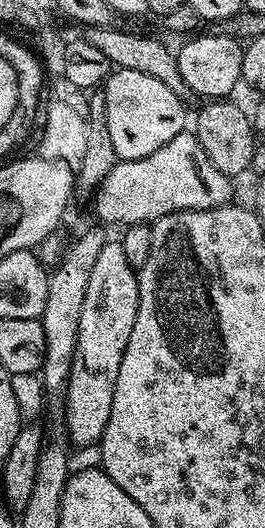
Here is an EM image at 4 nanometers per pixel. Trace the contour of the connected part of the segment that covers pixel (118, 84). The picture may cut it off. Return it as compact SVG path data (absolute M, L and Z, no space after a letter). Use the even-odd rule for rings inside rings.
M115 68L102 85L101 94L105 98L105 122L109 126L109 138L113 141L113 150L120 161L143 159L155 150L160 150L167 142L181 134L189 124L189 112L183 109L184 97L178 96L165 82L140 74L138 70Z

